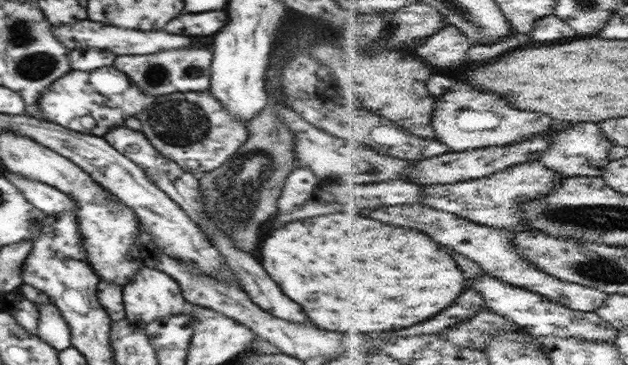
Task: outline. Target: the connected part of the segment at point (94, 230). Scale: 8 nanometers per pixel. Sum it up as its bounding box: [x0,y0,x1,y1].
[76,203,144,288]

